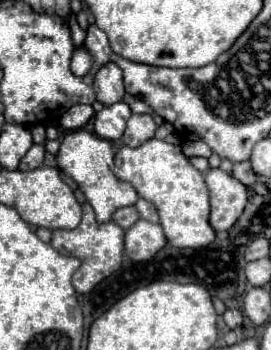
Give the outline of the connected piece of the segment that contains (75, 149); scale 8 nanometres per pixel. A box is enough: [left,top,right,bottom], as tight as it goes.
[57,129,139,223]

